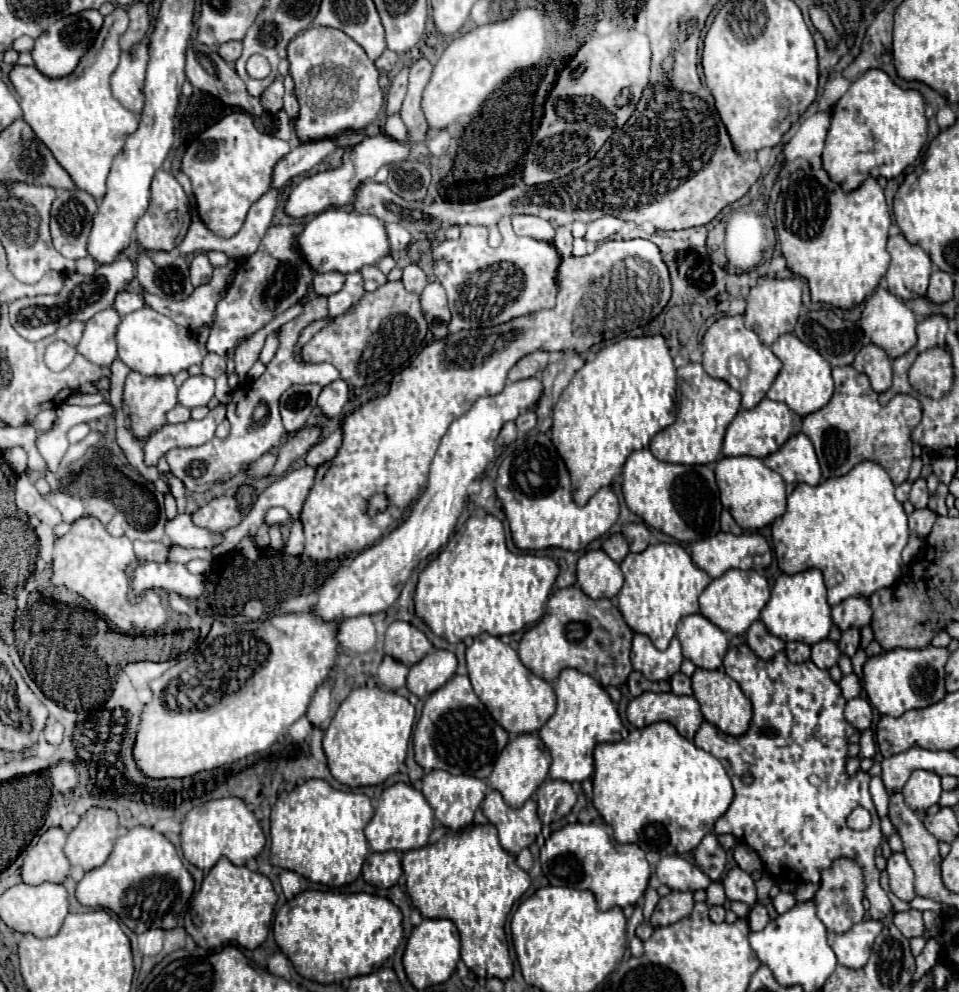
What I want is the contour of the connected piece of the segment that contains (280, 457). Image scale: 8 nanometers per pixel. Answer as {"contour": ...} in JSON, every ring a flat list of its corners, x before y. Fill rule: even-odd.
{"contour":[[312,426,310,430,298,430,292,438,288,438,288,442,284,446,280,446,280,450,276,454,276,464,274,464,272,472,270,472,270,476,286,474,292,460,304,456,310,450,310,446,316,444,318,436,320,436,320,428]]}

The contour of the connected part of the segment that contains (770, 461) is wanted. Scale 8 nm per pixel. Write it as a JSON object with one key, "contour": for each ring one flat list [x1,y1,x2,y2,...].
{"contour":[[802,432,790,436,774,454,768,454,764,464,774,468,784,478,784,482,806,482,816,486,822,478,814,446]]}

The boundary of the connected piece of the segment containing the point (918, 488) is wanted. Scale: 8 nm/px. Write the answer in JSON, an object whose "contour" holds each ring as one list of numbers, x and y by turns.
{"contour":[[918,478,914,484,912,484,912,492,910,492,910,502,914,504,914,508,926,508,928,504,928,488,926,488,926,480,924,478]]}

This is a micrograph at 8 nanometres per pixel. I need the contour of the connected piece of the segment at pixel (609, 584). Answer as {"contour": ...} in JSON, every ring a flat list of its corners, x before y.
{"contour":[[588,550,578,560,578,584,590,598,614,598,624,584,624,576,620,564,604,550]]}

